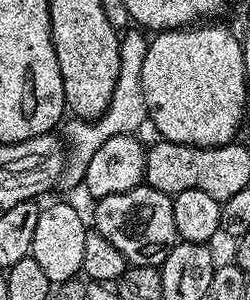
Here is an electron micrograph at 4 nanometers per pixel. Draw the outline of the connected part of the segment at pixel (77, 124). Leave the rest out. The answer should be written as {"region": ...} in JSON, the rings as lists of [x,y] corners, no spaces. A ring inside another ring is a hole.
{"region":[[[130,27],[120,34],[120,39],[119,79],[115,83],[115,95],[111,95],[109,110],[96,119],[69,119],[69,122],[66,120],[60,126],[59,133],[65,136],[65,141],[69,144],[63,174],[64,184],[80,186],[84,182],[87,163],[91,163],[95,151],[99,151],[99,147],[103,147],[107,139],[115,135],[136,134],[141,131],[137,129],[147,125],[149,112],[143,99],[143,59],[147,55],[150,38],[140,28]]]}

